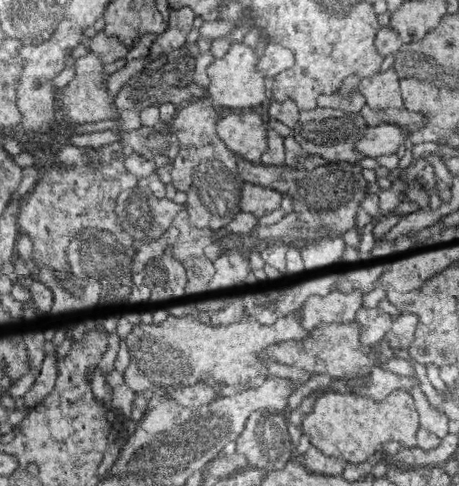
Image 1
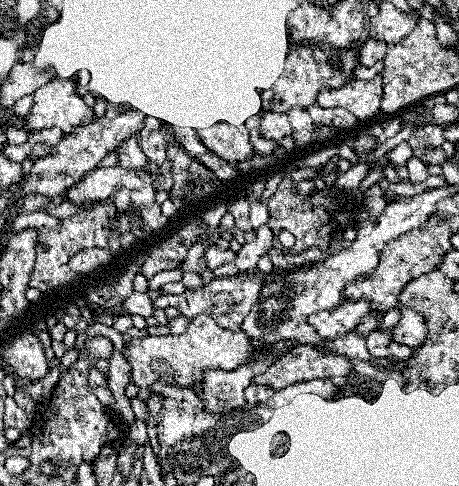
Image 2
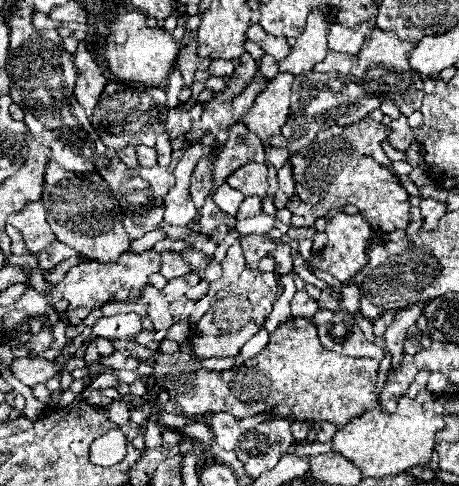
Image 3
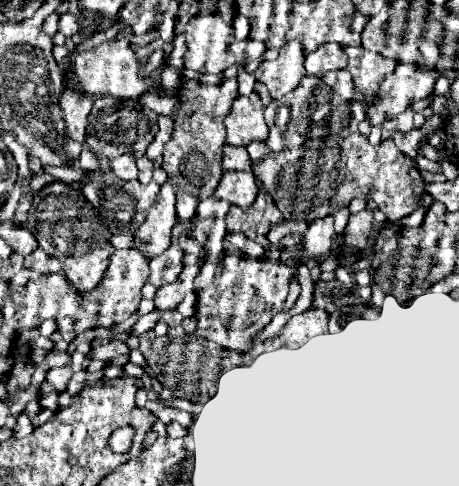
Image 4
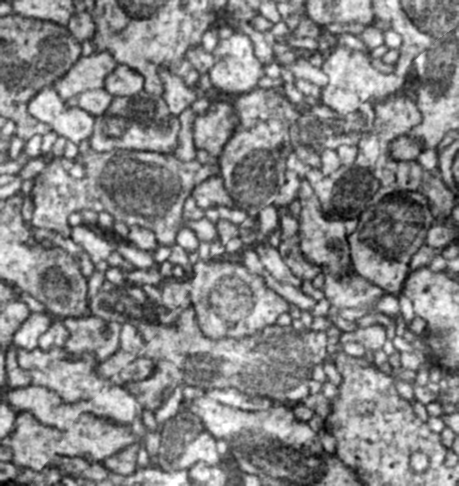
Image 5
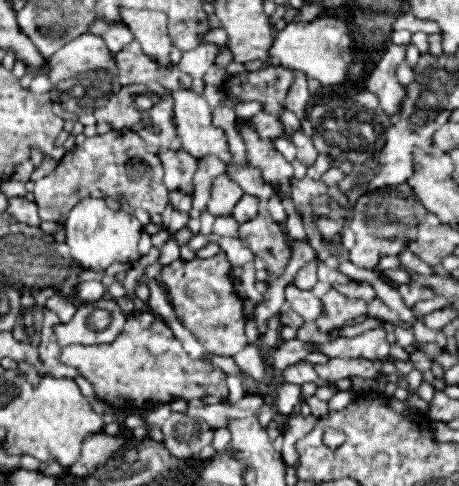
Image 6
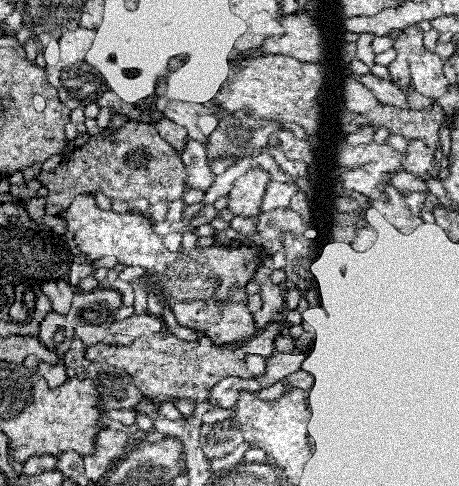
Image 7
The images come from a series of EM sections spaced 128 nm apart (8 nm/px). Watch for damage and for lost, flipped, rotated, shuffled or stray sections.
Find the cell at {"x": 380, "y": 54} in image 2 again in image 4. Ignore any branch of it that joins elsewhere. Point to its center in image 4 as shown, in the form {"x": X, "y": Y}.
{"x": 373, "y": 3}

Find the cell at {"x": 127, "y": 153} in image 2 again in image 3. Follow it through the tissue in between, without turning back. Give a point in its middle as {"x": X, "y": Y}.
{"x": 146, "y": 155}

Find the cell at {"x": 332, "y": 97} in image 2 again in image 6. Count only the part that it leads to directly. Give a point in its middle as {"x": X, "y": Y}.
{"x": 83, "y": 75}

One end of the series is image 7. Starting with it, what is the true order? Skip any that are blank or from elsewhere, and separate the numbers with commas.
7, 6, 3, 4, 5, 1, 2

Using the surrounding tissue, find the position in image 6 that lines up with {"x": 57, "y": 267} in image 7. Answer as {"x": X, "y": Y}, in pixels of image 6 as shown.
{"x": 54, "y": 273}

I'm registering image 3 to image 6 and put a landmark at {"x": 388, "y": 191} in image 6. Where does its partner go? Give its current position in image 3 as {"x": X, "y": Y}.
{"x": 84, "y": 179}

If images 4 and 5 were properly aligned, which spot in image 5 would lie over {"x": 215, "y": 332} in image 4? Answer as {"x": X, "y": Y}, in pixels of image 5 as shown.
{"x": 252, "y": 323}

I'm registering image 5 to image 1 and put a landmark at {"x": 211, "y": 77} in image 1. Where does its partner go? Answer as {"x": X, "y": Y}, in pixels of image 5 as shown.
{"x": 258, "y": 73}

